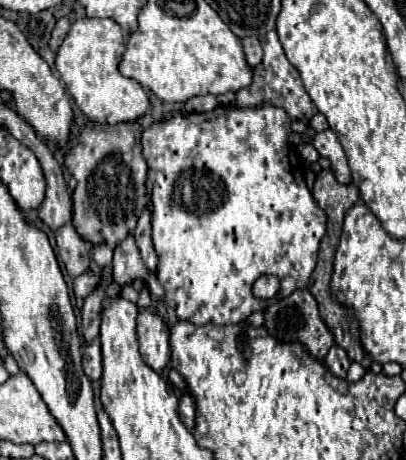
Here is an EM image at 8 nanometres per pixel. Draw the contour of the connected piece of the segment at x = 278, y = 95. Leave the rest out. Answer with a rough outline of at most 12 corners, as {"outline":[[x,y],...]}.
{"outline":[[277,31],[261,37],[263,61],[237,107],[277,103],[291,119],[317,113]]}

